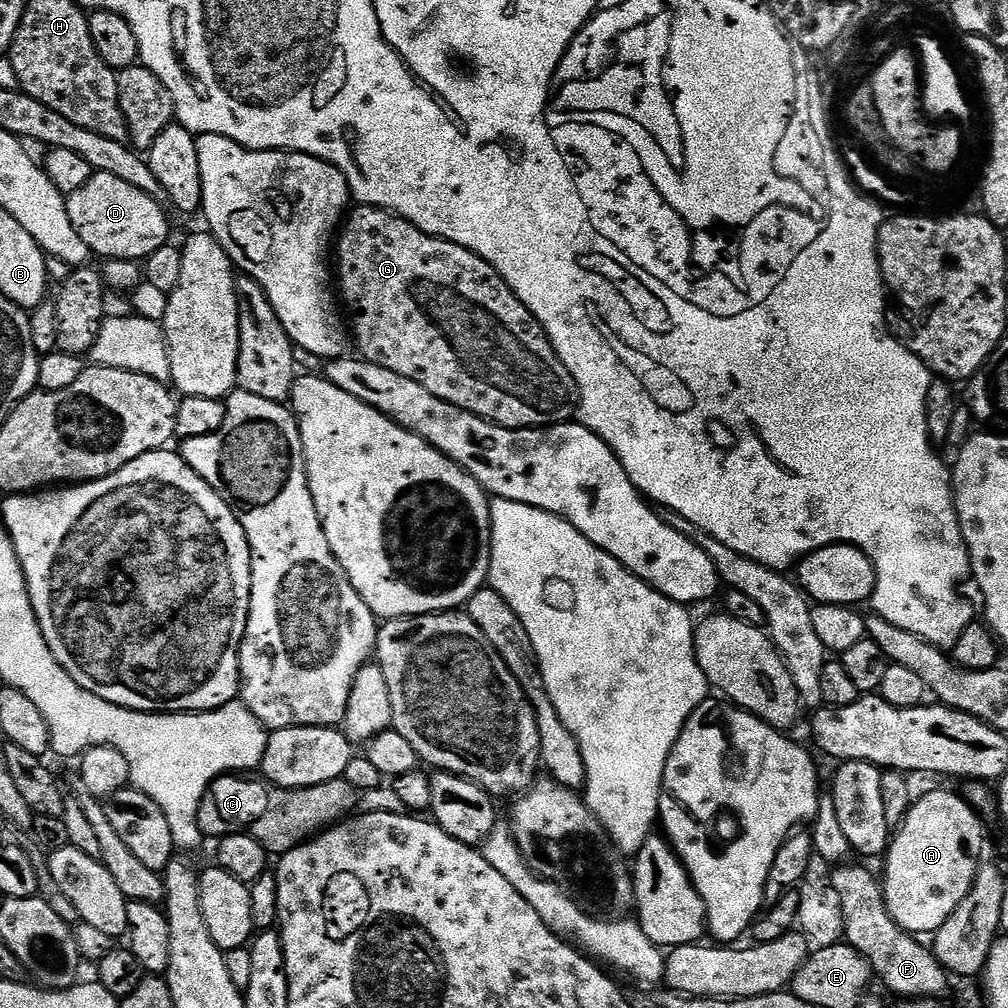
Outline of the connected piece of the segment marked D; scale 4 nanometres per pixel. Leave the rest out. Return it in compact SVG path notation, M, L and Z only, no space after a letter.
M96 172L67 201L70 222L78 230L78 238L86 242L89 253L97 252L108 260L143 262L158 246L169 243L168 216L160 209L161 201L130 186L130 182L122 182L122 178L114 178L114 174Z

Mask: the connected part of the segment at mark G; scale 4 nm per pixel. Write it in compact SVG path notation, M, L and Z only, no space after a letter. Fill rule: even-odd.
M356 206L343 221L338 243L334 248L334 260L335 263L336 260L340 263L338 284L340 280L340 292L344 295L343 307L350 321L350 332L354 337L355 347L356 344L360 347L359 355L363 359L369 360L372 364L378 364L386 370L394 370L394 374L402 374L402 378L410 378L410 382L418 382L418 386L430 390L434 398L442 398L442 402L450 406L458 406L478 418L488 420L491 424L497 424L503 428L546 428L549 424L569 423L577 415L576 383L570 370L566 370L566 366L558 358L546 330L538 322L538 318L534 318L532 311L516 297L514 290L502 278L502 274L498 274L498 270L494 270L494 266L490 266L490 262L486 262L478 254L449 240L426 234L404 217L386 212L382 208Z

